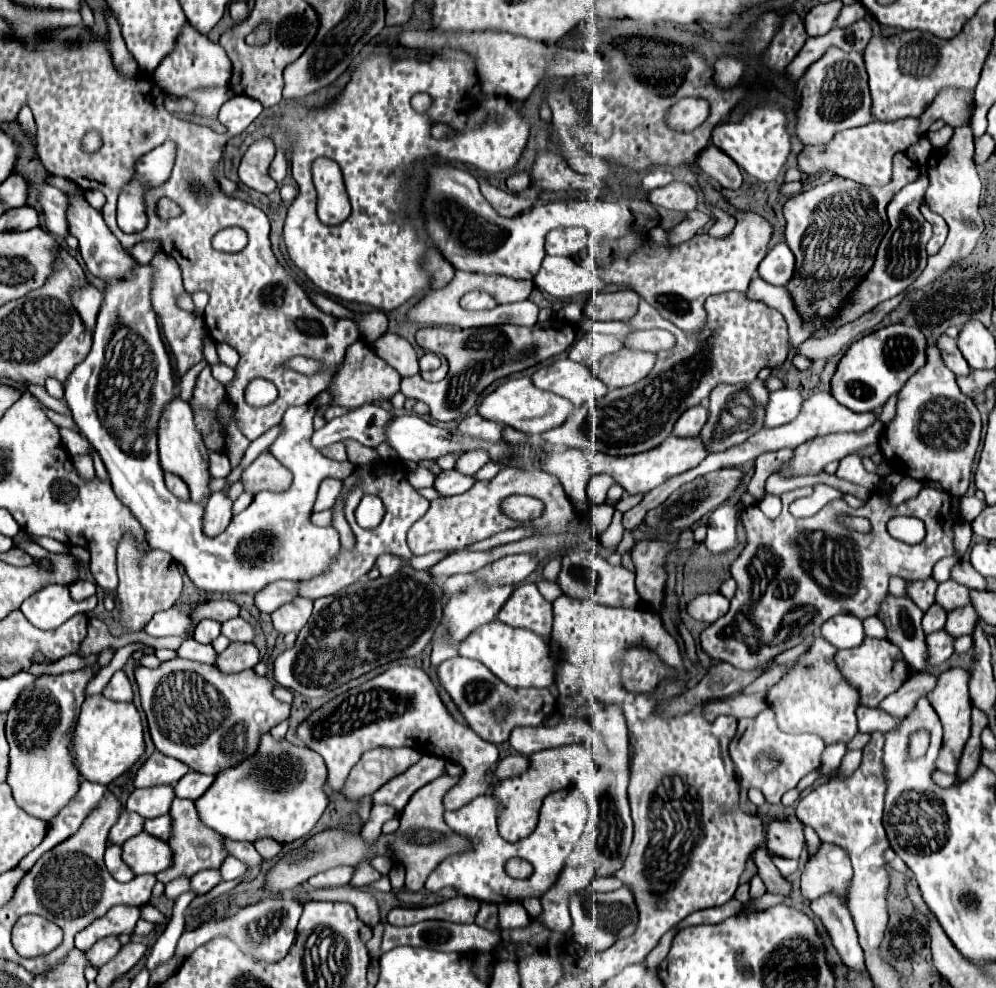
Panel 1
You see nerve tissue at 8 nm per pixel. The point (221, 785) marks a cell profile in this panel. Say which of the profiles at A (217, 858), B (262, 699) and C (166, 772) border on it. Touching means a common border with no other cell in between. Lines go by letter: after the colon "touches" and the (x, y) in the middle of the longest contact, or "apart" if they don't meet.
A: touches (205, 824)
B: touches (245, 758)
C: apart

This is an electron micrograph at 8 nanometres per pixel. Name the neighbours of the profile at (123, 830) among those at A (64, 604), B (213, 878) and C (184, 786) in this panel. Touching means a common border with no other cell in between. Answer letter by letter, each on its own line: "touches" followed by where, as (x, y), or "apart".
A: apart
B: apart
C: apart

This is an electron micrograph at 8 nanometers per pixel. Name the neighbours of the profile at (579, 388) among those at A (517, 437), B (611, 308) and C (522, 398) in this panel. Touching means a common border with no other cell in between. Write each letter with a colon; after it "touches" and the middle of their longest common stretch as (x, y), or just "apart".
A: apart
B: apart
C: touches (550, 391)

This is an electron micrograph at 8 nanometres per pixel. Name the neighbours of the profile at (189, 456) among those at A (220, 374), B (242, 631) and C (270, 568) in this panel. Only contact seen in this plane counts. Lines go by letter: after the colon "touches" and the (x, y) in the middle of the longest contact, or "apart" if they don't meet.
A: apart
B: apart
C: touches (157, 433)

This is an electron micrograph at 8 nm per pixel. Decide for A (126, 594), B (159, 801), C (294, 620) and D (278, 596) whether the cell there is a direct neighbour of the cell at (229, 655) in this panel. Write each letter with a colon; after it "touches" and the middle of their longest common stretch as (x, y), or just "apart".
A: apart
B: apart
C: apart
D: apart

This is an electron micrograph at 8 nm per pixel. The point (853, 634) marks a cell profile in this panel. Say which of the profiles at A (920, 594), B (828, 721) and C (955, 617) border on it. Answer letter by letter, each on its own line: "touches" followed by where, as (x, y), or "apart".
A: apart
B: touches (827, 640)
C: apart

